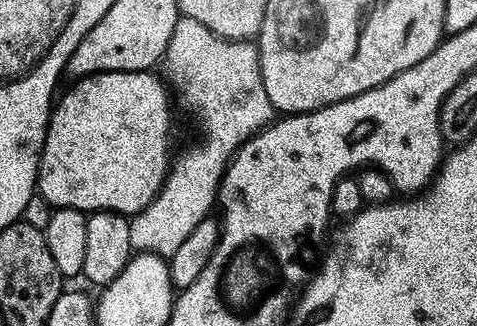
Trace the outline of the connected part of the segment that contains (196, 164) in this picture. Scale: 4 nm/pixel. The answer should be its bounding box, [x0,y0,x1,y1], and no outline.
[129,17,275,256]

